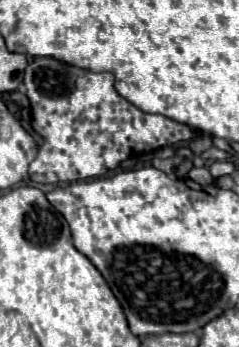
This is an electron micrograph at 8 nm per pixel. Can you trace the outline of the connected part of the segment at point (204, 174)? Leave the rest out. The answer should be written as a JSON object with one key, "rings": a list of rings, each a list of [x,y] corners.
{"rings":[[[193,167],[191,173],[188,173],[188,178],[199,183],[199,185],[209,185],[213,182],[209,169],[205,169],[205,167]]]}

